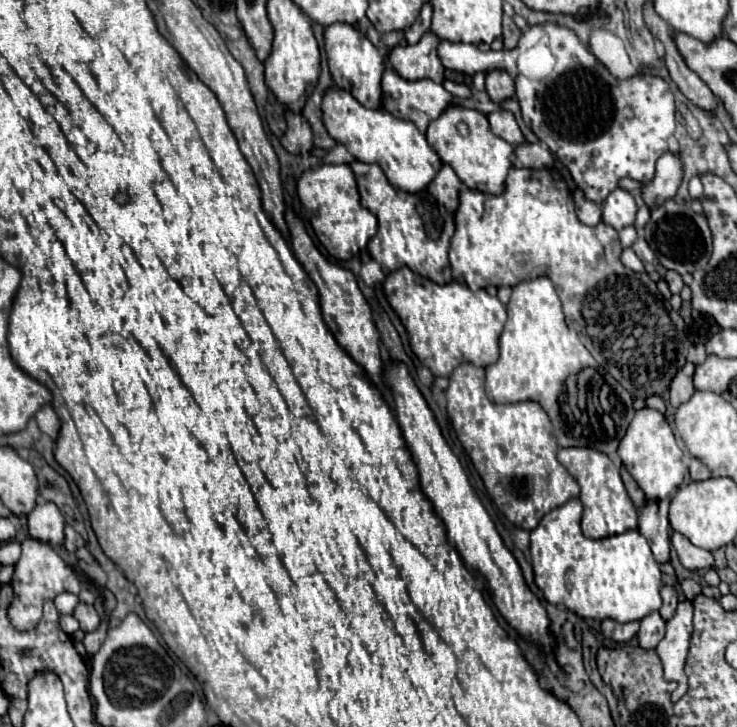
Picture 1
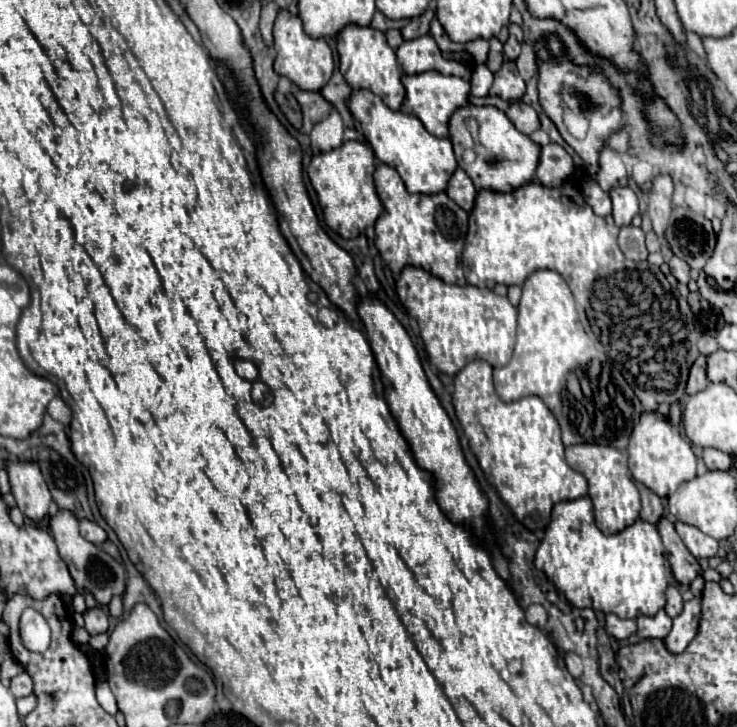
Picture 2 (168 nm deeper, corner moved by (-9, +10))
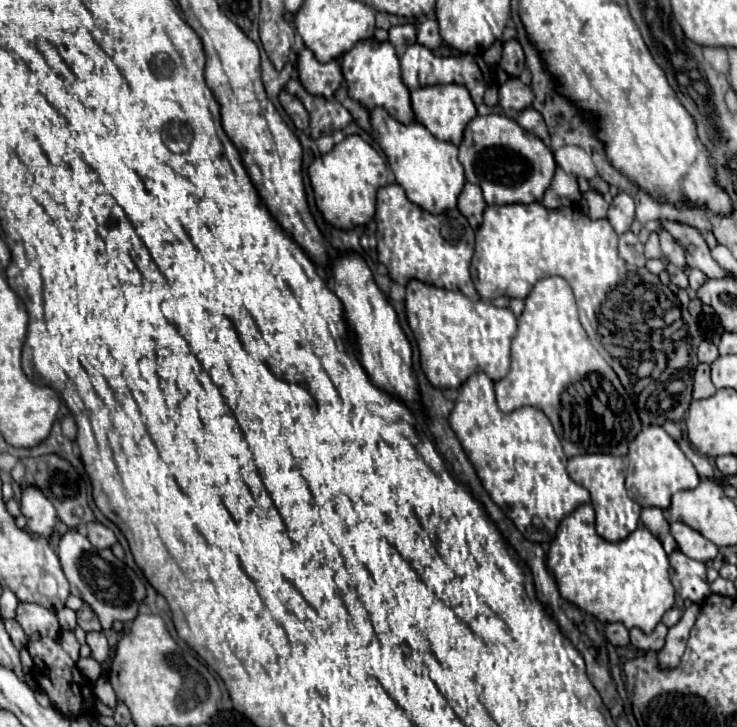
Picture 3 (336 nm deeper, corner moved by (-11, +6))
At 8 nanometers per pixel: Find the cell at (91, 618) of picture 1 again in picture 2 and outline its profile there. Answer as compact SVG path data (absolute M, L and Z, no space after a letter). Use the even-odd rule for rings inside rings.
M92 608L84 612L84 622L86 622L86 630L90 636L94 634L102 634L108 630L108 614L102 608Z

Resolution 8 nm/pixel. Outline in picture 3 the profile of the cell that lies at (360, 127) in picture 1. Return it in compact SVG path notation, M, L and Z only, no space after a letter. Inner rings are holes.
M384 108L370 110L370 124L382 148L388 166L392 168L396 182L408 192L408 198L428 212L444 212L444 208L456 208L458 194L466 182L464 168L458 162L458 146L436 140L422 124L400 124Z

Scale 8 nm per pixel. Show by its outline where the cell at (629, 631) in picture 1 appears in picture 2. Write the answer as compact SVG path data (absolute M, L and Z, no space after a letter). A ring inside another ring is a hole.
M608 614L606 616L606 632L618 640L624 640L636 632L636 622L634 620L622 620L616 614Z

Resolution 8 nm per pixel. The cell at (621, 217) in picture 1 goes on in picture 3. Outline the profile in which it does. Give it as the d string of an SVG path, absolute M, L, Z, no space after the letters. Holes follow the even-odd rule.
M620 192L612 200L610 210L608 210L608 220L616 234L624 234L630 230L630 224L634 220L634 208L636 208L634 200L626 192Z

